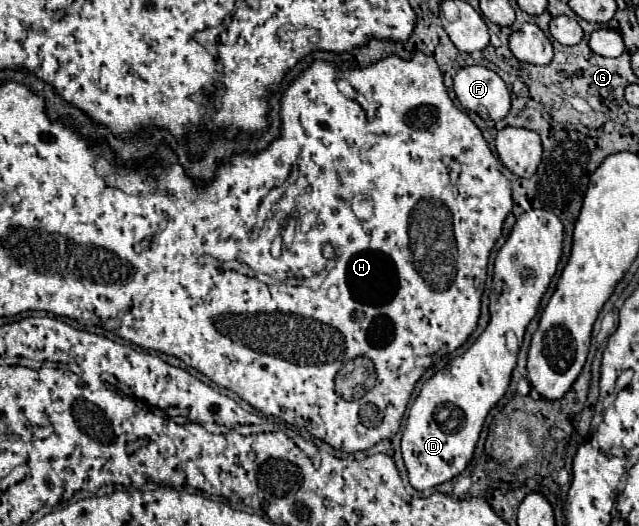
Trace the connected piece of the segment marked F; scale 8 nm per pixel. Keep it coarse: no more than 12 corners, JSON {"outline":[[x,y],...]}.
{"outline":[[462,67],[454,93],[468,111],[500,121],[506,83],[488,67]]}

